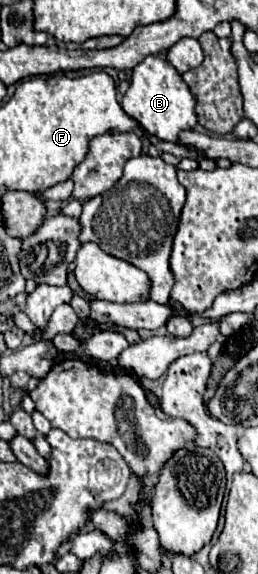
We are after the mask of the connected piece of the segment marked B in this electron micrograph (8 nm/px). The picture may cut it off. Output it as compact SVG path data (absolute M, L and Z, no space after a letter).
M156 54L146 56L134 70L132 70L132 82L122 98L124 112L134 118L148 134L156 136L164 142L176 142L176 136L180 130L190 130L196 126L196 114L194 114L194 98L184 84L182 76L176 72L176 68Z

